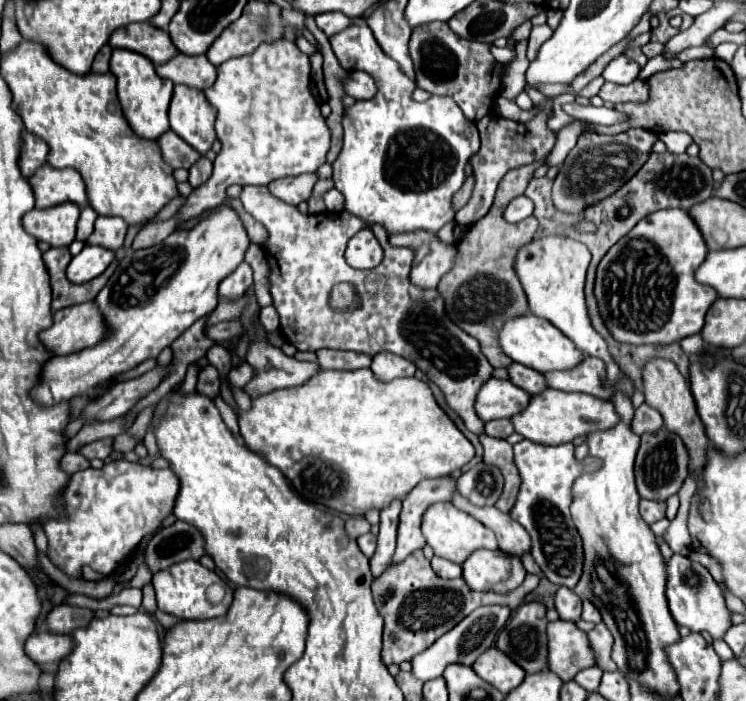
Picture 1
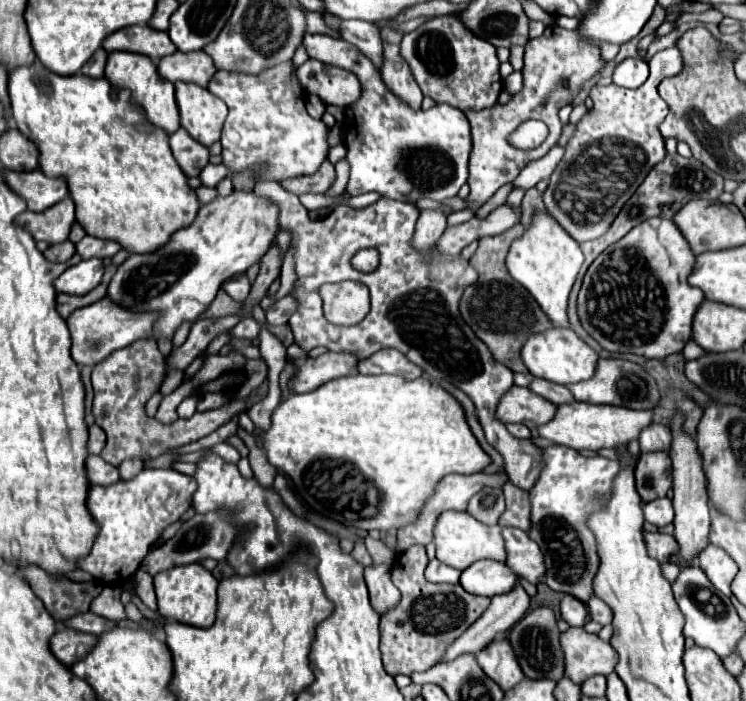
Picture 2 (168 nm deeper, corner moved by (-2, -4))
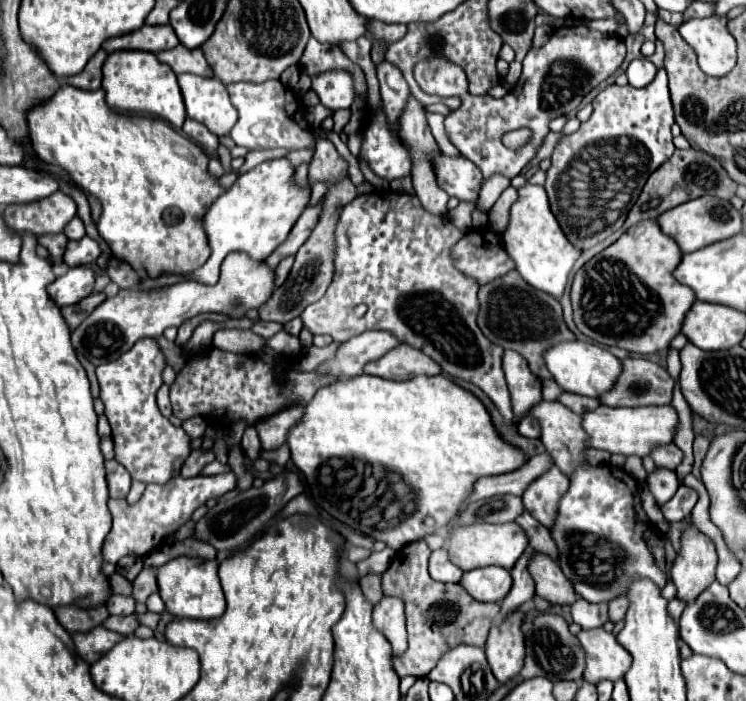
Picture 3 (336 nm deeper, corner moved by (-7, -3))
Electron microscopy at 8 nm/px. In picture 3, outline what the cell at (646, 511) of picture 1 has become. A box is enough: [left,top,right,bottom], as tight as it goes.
[661,485,697,523]

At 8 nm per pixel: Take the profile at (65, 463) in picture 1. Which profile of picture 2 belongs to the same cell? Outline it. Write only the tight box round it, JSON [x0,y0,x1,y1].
[86,456,120,486]

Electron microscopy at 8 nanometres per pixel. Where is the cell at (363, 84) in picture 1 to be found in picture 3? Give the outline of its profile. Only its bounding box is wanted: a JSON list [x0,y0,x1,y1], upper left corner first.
[311,69,355,111]

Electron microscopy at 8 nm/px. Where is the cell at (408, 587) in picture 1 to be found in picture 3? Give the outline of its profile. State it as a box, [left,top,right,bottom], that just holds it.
[383,539,499,677]

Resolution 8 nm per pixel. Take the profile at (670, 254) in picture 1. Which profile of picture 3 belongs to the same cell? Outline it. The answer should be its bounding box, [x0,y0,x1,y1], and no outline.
[571,221,697,355]

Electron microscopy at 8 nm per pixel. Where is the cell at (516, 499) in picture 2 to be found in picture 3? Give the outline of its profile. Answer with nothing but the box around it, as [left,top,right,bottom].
[515,511,555,557]

